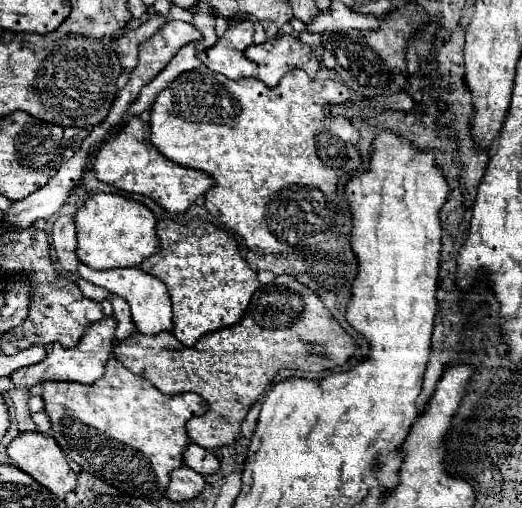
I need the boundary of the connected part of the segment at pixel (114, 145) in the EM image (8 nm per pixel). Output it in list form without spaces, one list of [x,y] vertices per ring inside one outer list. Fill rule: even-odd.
[[[140,117],[130,119],[116,135],[112,135],[96,153],[94,173],[100,181],[110,183],[126,193],[138,193],[154,199],[164,211],[184,215],[192,203],[202,197],[212,185],[214,179],[202,171],[190,171],[188,167],[178,167],[170,163],[156,147],[152,147],[148,137],[148,125],[142,125]]]

